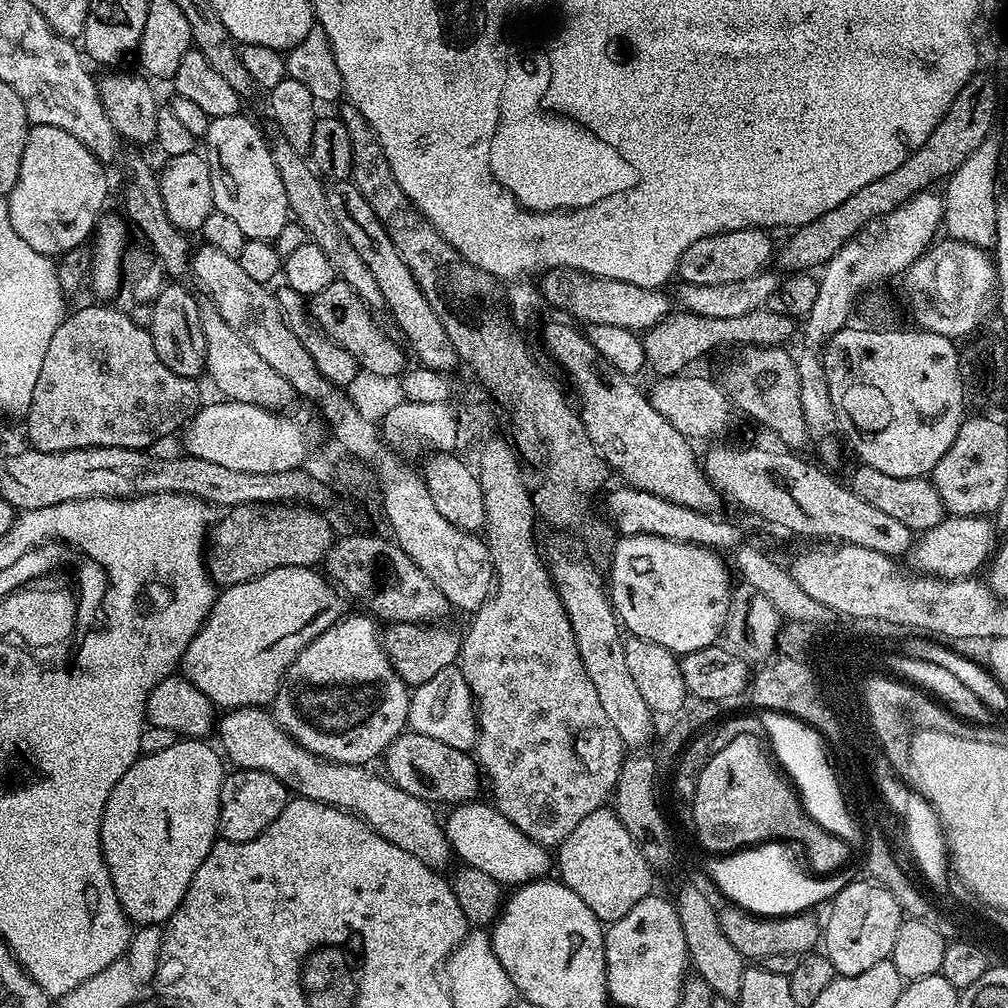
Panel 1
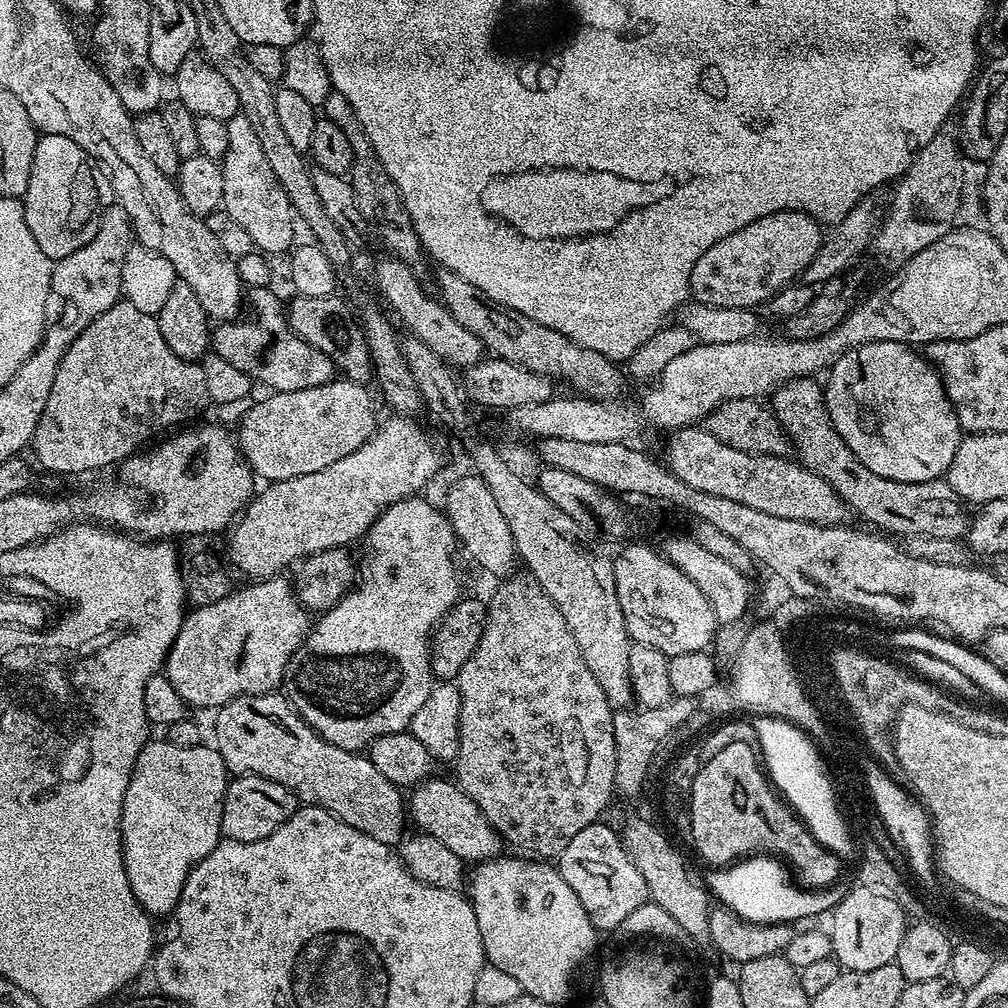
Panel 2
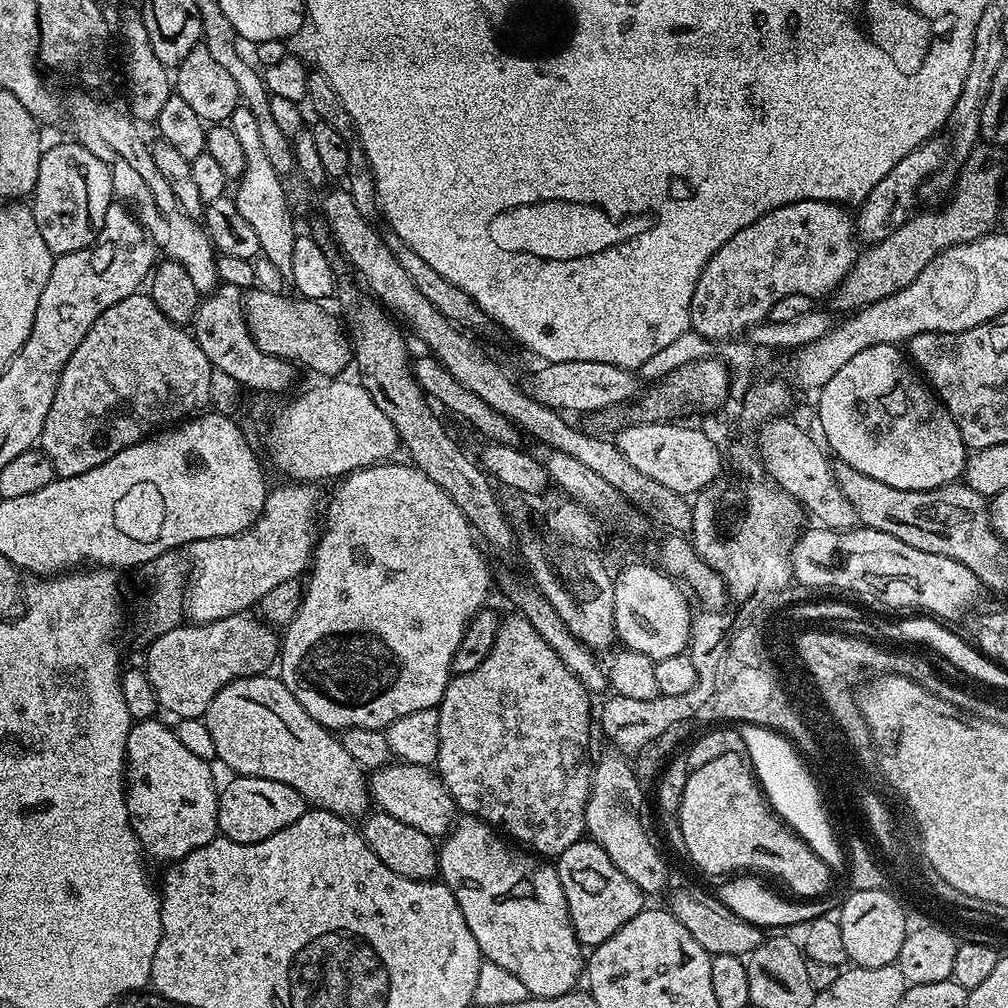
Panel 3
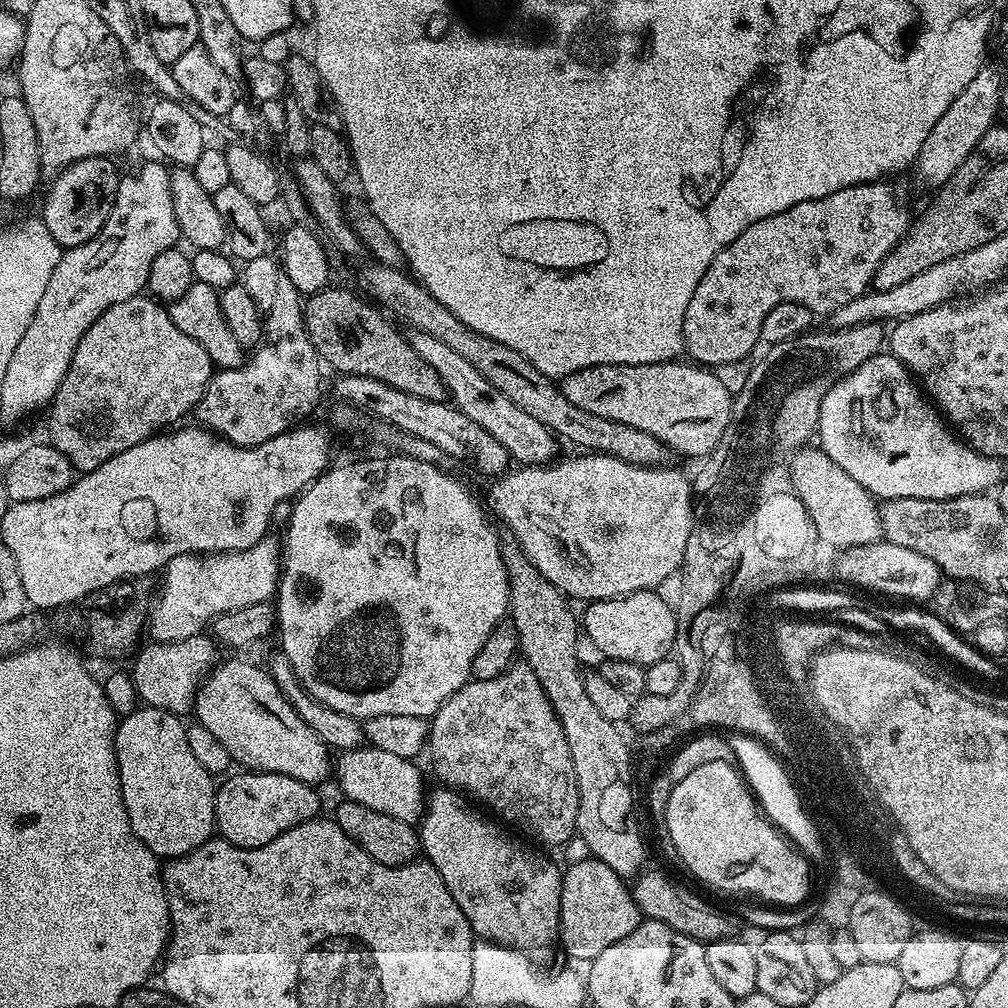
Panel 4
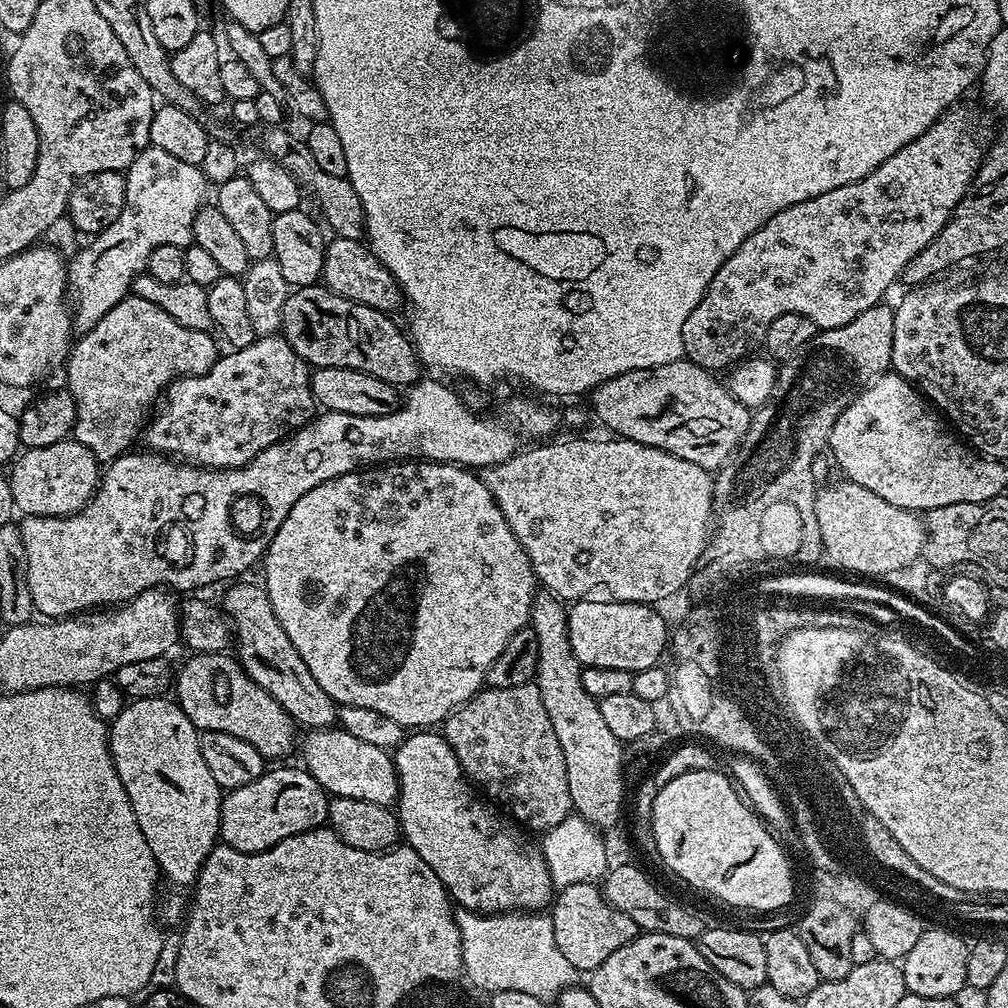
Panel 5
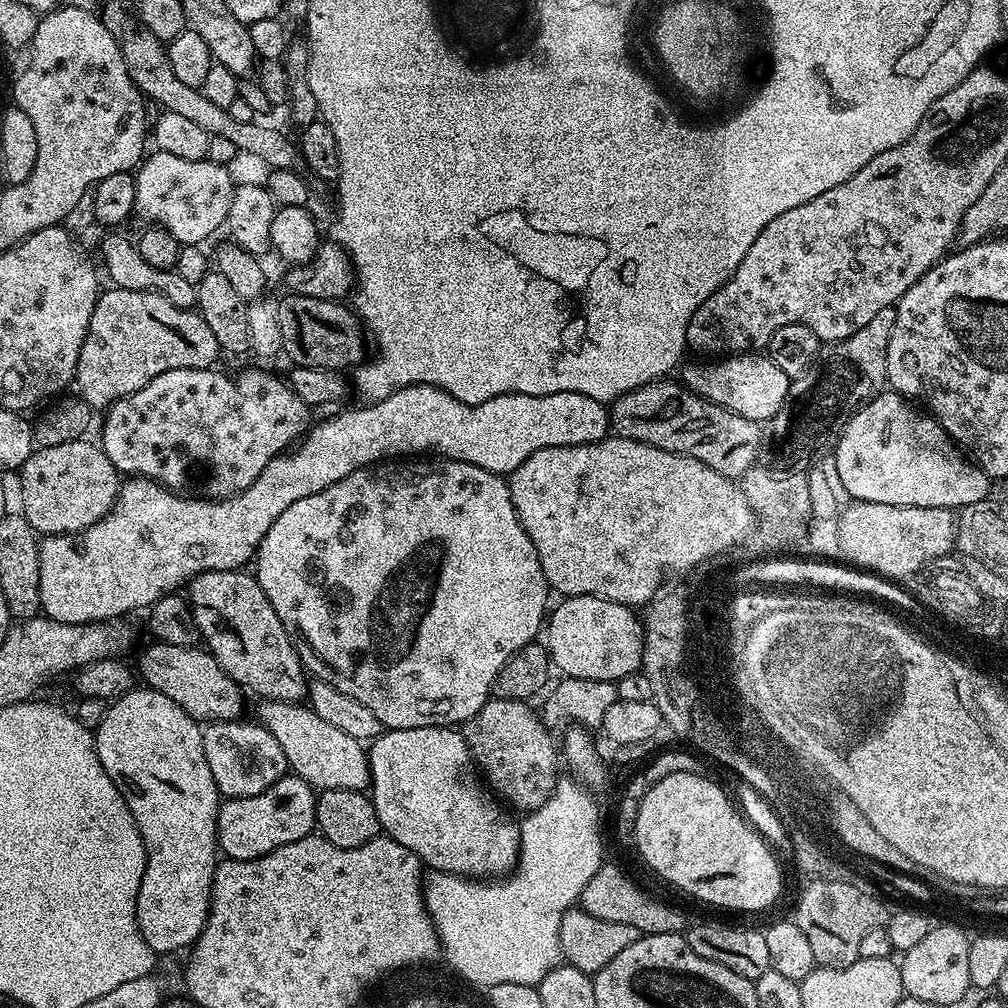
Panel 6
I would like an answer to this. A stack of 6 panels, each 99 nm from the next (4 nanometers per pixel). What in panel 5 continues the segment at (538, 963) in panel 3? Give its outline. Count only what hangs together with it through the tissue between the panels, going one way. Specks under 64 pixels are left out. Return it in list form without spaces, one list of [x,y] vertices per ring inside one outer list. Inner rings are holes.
[[[416,730],[405,735],[404,741],[394,750],[394,759],[398,785],[394,811],[400,822],[403,843],[414,849],[418,858],[422,858],[422,862],[426,862],[426,866],[438,874],[442,886],[461,909],[495,914],[534,912],[551,905],[554,885],[543,851],[537,845],[536,848],[532,845],[533,837],[521,825],[507,815],[499,816],[495,812],[497,809],[464,775],[454,750],[439,731]]]

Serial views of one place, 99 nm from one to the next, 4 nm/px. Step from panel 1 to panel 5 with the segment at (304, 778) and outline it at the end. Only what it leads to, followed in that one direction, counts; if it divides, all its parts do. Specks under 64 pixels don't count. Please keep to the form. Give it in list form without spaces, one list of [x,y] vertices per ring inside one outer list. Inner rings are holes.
[[[202,652],[192,654],[174,676],[174,699],[179,704],[181,710],[194,722],[194,726],[200,732],[221,732],[222,734],[234,734],[234,738],[242,738],[242,742],[250,742],[258,754],[264,756],[265,761],[276,762],[279,756],[288,756],[292,752],[292,739],[298,733],[297,725],[290,714],[270,698],[250,674],[240,665],[239,659],[228,652]]]

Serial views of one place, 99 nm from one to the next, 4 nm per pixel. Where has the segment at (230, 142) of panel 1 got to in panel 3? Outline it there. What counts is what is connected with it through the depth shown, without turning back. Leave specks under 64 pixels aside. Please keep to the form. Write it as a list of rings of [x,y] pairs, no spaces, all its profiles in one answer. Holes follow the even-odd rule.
[[[243,106],[236,108],[226,123],[234,130],[234,135],[242,146],[242,154],[246,154],[244,175],[234,184],[234,199],[238,210],[241,211],[242,218],[246,218],[247,224],[253,228],[254,234],[258,234],[263,259],[272,262],[284,278],[291,277],[290,261],[294,254],[298,229],[292,225],[294,212],[288,203],[287,194],[284,193],[284,181],[274,170],[274,166],[270,166],[266,149],[262,146],[258,121],[254,119],[250,109]]]

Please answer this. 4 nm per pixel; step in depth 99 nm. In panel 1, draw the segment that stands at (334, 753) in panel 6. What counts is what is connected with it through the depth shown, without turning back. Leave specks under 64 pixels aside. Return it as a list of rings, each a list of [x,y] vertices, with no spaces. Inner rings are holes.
[[[469,802],[458,804],[446,816],[446,831],[448,842],[453,853],[461,856],[463,863],[474,870],[483,870],[490,874],[501,886],[519,886],[528,884],[531,880],[542,880],[553,871],[554,860],[549,849],[538,842],[526,838],[522,830],[514,826],[491,803]]]

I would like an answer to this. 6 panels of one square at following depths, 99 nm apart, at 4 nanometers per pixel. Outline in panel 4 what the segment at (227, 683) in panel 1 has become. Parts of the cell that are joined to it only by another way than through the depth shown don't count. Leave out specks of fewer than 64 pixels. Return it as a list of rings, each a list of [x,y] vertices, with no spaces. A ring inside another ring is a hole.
[[[201,634],[194,638],[182,638],[182,642],[165,644],[148,642],[148,645],[146,644],[135,653],[136,665],[130,668],[137,697],[149,708],[177,714],[191,713],[196,691],[218,663],[218,657],[216,657],[218,645],[215,639],[211,635]]]

